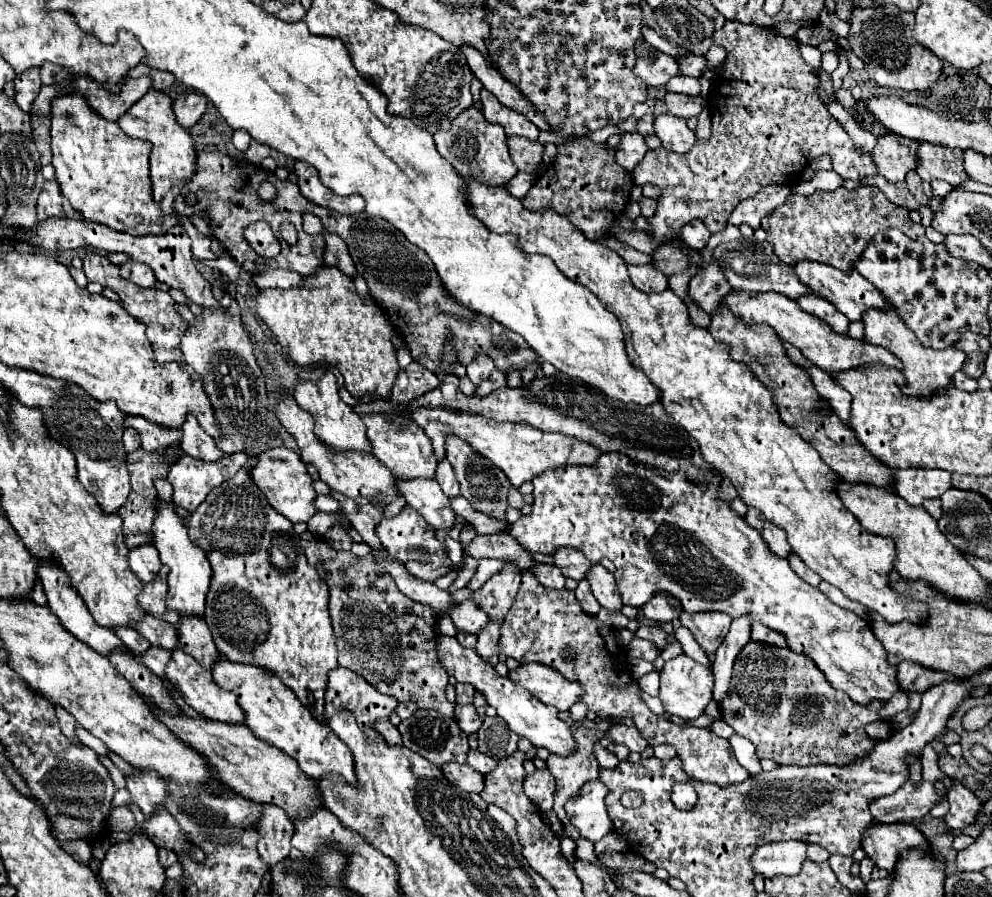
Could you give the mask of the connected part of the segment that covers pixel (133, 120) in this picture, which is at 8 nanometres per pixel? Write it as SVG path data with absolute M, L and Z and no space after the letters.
M150 89L140 101L136 101L118 121L120 129L128 137L144 139L152 143L150 151L150 181L152 181L152 197L162 207L164 213L174 213L174 199L180 193L180 189L192 179L196 171L196 151L192 135L178 125L174 111L172 111L172 99L156 89Z

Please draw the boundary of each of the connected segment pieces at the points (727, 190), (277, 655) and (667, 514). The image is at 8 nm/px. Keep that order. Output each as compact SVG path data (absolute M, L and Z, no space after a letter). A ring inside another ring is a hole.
M726 21L722 29L714 31L714 43L726 47L728 59L724 61L726 69L716 77L716 83L708 95L708 103L718 103L708 105L712 113L710 139L696 141L694 147L684 155L670 153L666 149L648 151L632 171L634 184L643 186L652 183L662 189L658 211L652 219L648 219L654 227L654 237L664 239L668 233L680 231L692 219L700 219L710 233L718 233L726 227L730 213L740 201L754 197L762 187L768 185L792 185L800 179L800 173L804 171L804 167L808 167L808 161L821 154L832 157L833 170L844 179L876 177L872 155L854 145L850 135L828 113L824 101L816 95L814 89L816 85L820 85L820 79L812 75L812 67L802 59L796 39L772 35L764 27Z
M250 455L248 463L232 479L208 493L188 521L190 539L206 549L208 555L218 553L222 565L224 557L232 561L236 553L242 553L242 569L212 569L204 621L224 657L272 671L296 693L302 705L312 707L314 715L320 717L324 713L328 671L338 667L336 639L328 615L328 585L306 561L292 523L252 483L250 469L254 465L256 455ZM220 531L242 539L242 549L204 539L204 535Z
M604 453L592 467L558 467L536 477L532 485L532 513L522 515L510 525L510 535L528 553L552 555L556 549L568 547L582 551L590 563L600 563L602 557L610 559L616 565L614 577L622 601L630 607L640 607L652 599L656 591L666 591L680 599L686 613L722 611L732 619L746 615L752 621L760 621L772 631L780 631L792 651L808 655L830 685L844 691L854 703L868 705L874 699L888 703L892 695L900 691L896 667L888 663L888 653L884 653L870 625L852 611L834 605L820 589L796 577L788 561L776 557L762 535L732 511L728 503L716 497L720 475L702 487L686 481L682 473L672 473L670 477L646 465L632 463L626 455Z

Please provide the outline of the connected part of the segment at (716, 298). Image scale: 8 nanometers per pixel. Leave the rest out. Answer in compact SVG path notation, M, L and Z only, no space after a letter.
M716 259L708 263L708 267L702 267L696 277L692 277L688 295L694 303L698 303L706 313L716 311L716 307L722 303L722 297L732 291L730 283L724 279L724 273L720 271L720 265Z

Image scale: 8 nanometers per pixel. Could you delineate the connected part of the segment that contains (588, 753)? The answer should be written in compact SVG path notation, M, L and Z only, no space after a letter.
M576 727L576 729L572 729L572 735L576 741L576 748L572 751L572 755L550 755L550 757L548 757L548 761L546 761L546 765L548 765L548 771L550 771L550 773L554 775L554 779L556 779L554 811L556 811L556 815L560 817L560 821L565 825L563 829L564 835L572 838L574 841L577 841L580 838L579 832L571 825L568 817L566 817L564 803L566 803L572 795L576 795L576 791L578 791L584 783L588 783L588 781L592 781L592 779L596 779L596 777L598 777L600 765L598 765L598 761L596 761L594 753L592 753L592 747L594 747L594 743L598 743L598 741L600 741L602 731L598 731L598 729L582 729L582 727Z

